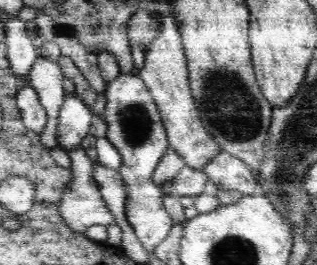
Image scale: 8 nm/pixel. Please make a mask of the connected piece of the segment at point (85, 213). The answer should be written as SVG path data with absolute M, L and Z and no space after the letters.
M78 146L69 153L69 158L71 159L72 181L70 181L66 193L60 197L60 203L58 203L64 222L74 231L82 234L85 234L86 229L90 227L107 227L110 223L115 223L114 214L104 203L99 186L93 178L93 163L88 154L81 146Z

